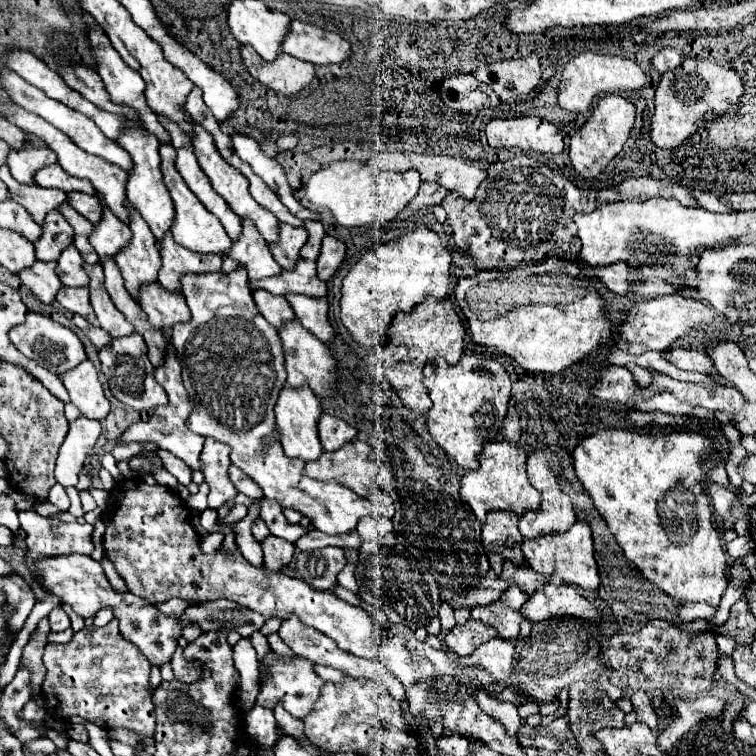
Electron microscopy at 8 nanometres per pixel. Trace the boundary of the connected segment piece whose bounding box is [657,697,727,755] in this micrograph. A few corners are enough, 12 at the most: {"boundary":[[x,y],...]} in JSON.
{"boundary":[[717,697],[671,701],[675,715],[665,719],[667,729],[657,739],[663,753],[701,717],[725,709]]}

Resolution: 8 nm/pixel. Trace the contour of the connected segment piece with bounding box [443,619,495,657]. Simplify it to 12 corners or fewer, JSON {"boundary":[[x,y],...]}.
{"boundary":[[469,619],[455,625],[443,643],[459,657],[471,655],[495,631]]}

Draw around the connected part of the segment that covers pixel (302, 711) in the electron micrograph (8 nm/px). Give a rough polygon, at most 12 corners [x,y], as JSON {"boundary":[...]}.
{"boundary":[[265,657],[259,705],[311,713],[323,679],[301,657]]}

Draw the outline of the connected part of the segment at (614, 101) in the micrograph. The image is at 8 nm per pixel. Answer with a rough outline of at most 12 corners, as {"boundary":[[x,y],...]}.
{"boundary":[[603,97],[571,137],[569,157],[585,179],[625,145],[635,105]]}

